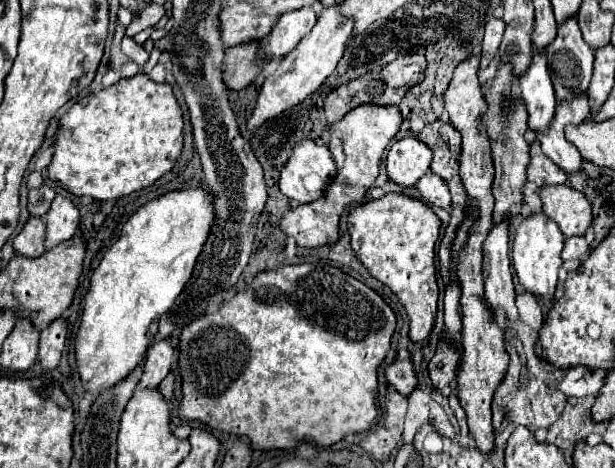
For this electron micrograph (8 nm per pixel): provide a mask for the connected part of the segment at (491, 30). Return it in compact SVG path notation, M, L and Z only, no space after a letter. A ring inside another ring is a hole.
M491 17L485 23L485 35L483 35L483 41L481 41L481 69L485 69L495 59L503 31L505 31L503 19Z

